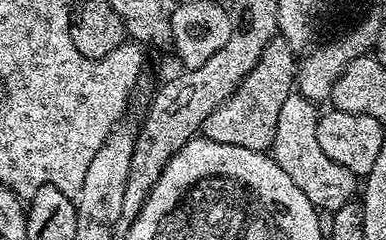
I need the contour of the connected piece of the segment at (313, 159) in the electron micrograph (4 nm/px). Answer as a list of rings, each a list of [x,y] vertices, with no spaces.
[[[296,91],[290,93],[279,110],[279,127],[275,127],[271,156],[279,163],[279,167],[283,167],[283,171],[287,171],[291,183],[295,183],[295,187],[299,187],[299,191],[303,191],[303,195],[311,199],[318,211],[334,213],[358,196],[359,179],[354,173],[347,171],[347,167],[339,167],[335,159],[327,159],[327,155],[323,155],[323,147],[319,147],[317,134],[318,120],[319,109],[314,102]]]

